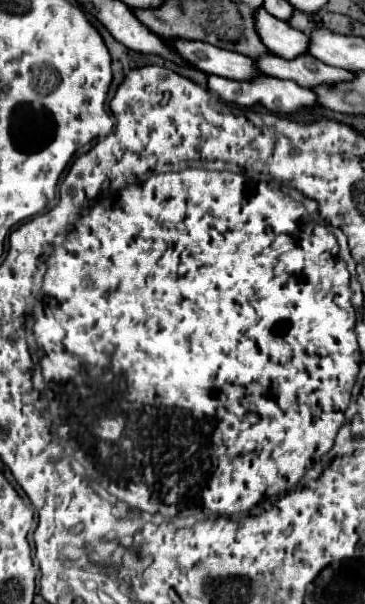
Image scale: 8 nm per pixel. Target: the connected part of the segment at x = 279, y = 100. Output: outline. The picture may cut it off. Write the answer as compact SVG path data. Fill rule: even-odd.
M208 75L208 89L214 91L216 95L220 95L224 101L230 103L238 103L244 107L252 107L252 105L262 105L272 113L294 113L300 107L312 107L316 105L316 97L310 89L304 89L292 81L284 81L278 77L270 77L270 75L256 75L250 81L234 81L234 79L226 79L226 77L218 77L218 75Z

